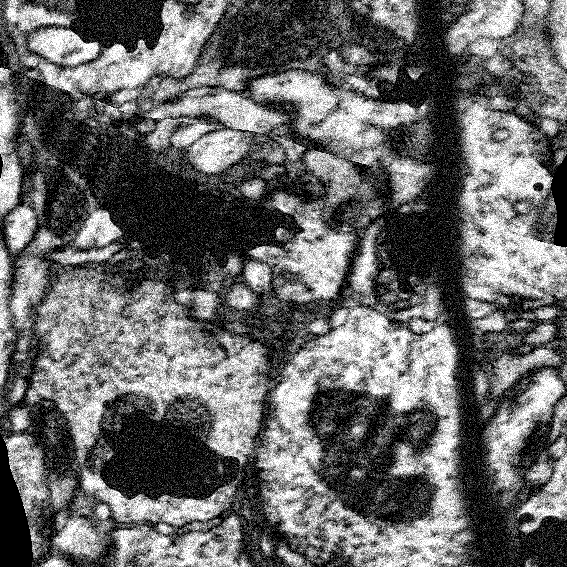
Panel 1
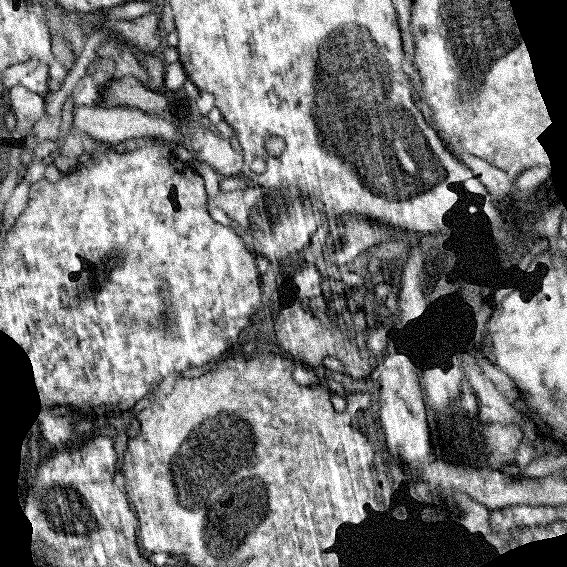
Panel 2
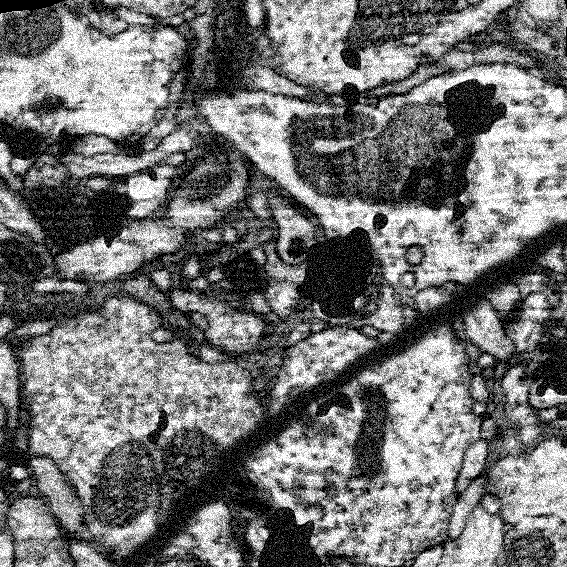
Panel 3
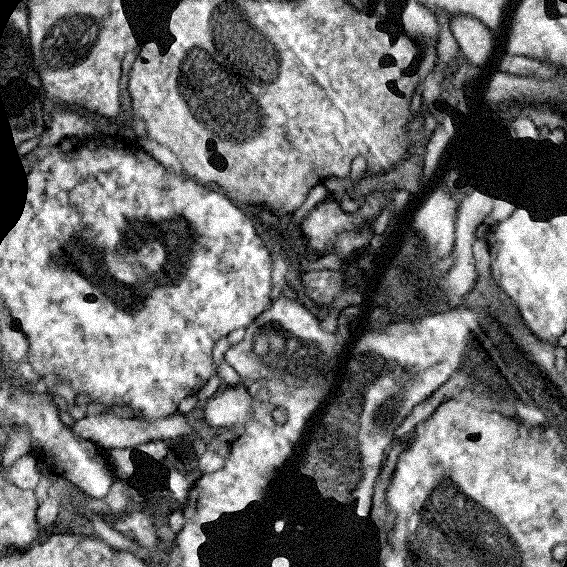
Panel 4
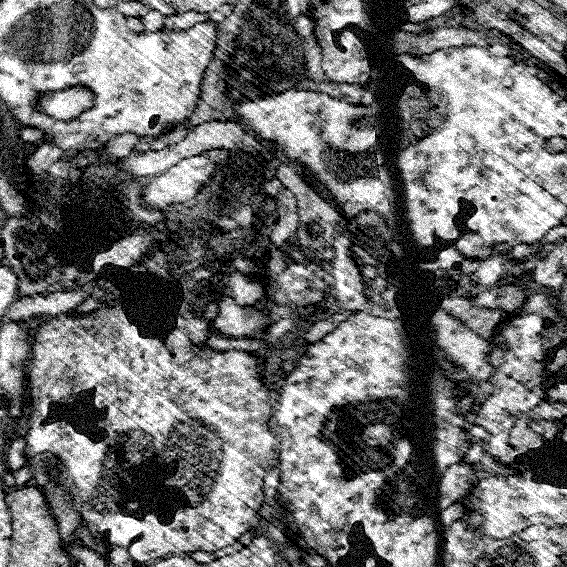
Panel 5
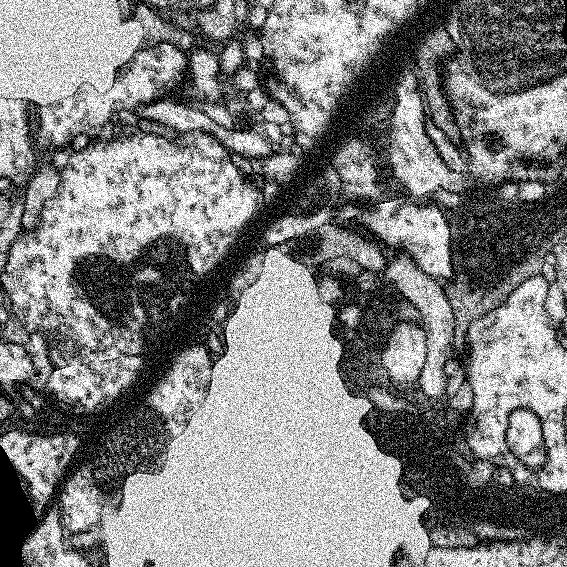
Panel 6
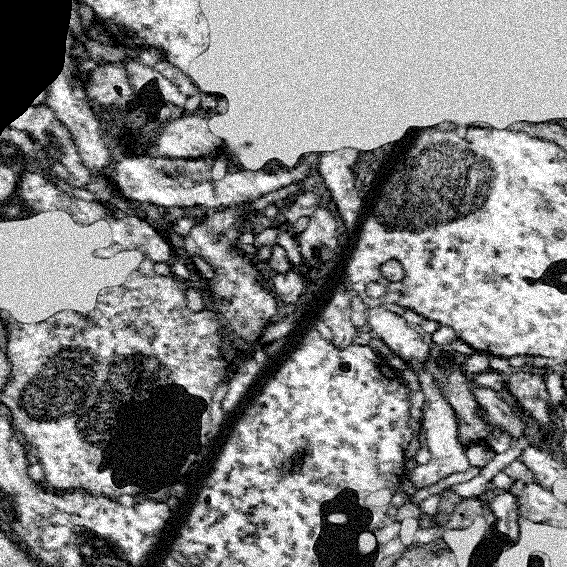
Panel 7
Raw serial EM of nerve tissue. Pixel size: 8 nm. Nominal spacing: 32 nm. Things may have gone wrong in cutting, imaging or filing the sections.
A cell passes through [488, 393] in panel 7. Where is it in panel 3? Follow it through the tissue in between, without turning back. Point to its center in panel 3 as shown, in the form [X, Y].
[527, 284]

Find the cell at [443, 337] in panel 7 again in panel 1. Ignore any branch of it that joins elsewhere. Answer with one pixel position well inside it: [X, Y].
[475, 309]

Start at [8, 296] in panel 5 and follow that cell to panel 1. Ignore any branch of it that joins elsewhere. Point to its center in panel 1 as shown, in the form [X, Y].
[21, 226]

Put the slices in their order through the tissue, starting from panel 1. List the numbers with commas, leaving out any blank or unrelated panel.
1, 6, 5, 4, 3, 2, 7

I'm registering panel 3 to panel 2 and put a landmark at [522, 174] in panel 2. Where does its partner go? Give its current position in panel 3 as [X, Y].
[261, 19]

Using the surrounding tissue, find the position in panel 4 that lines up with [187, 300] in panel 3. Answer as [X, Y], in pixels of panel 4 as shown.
[373, 206]

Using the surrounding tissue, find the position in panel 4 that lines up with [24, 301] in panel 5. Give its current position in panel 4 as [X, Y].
[453, 59]

